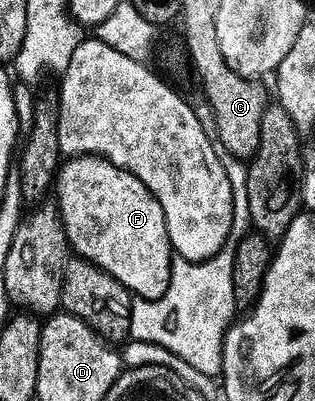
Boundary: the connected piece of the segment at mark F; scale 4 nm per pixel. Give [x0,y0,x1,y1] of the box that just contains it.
[56,157,176,301]

